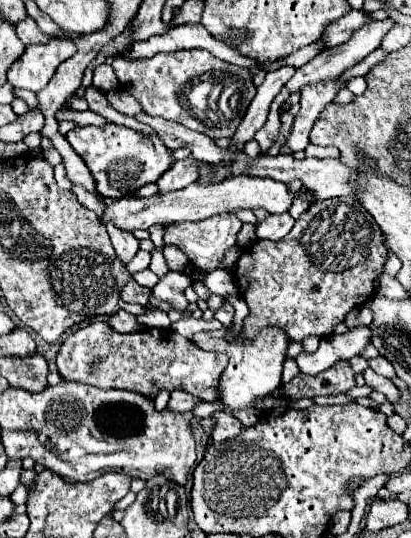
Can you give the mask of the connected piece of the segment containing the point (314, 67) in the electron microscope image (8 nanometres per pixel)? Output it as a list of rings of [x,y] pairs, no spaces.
[[[389,18],[385,22],[371,22],[363,28],[359,28],[359,32],[353,32],[351,40],[345,42],[345,44],[339,44],[335,48],[329,48],[329,50],[323,50],[319,56],[315,56],[313,60],[309,60],[305,66],[297,68],[295,76],[285,84],[285,88],[291,92],[291,94],[297,94],[301,92],[301,88],[305,88],[307,84],[317,84],[317,82],[327,82],[327,80],[335,80],[339,74],[343,74],[347,68],[355,66],[357,62],[361,62],[367,54],[371,54],[375,48],[381,46],[381,40],[383,36],[389,32],[389,28],[393,26],[395,22]]]

